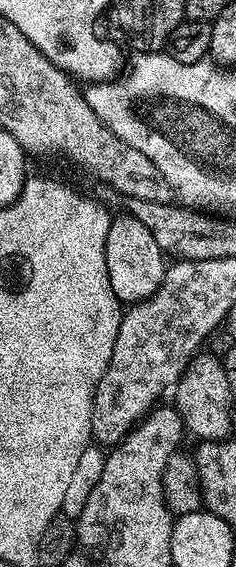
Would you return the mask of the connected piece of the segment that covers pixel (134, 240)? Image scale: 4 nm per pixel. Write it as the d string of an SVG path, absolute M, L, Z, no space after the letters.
M130 216L113 220L105 241L105 260L109 269L109 287L112 288L118 302L132 304L149 298L159 288L165 275L167 258L162 253L154 236L139 222Z

